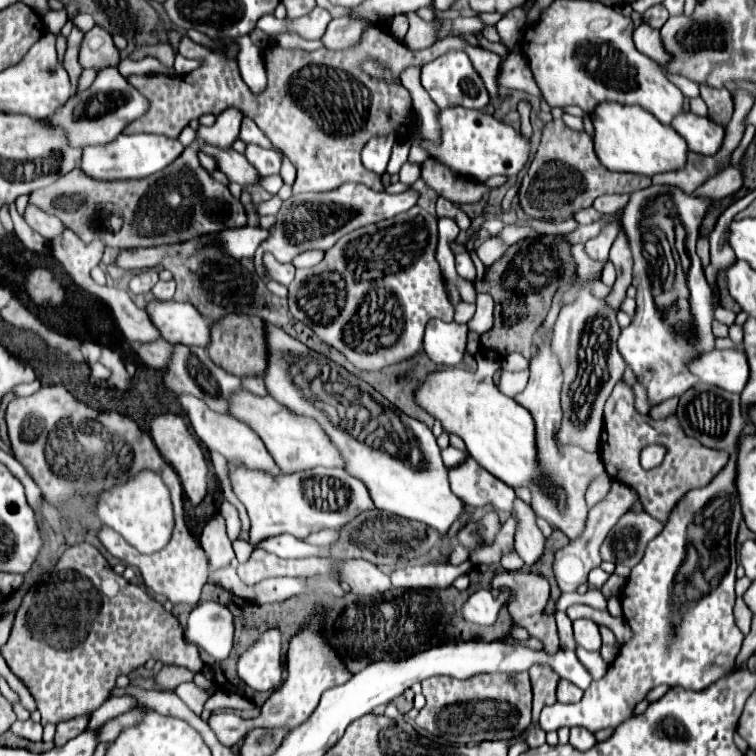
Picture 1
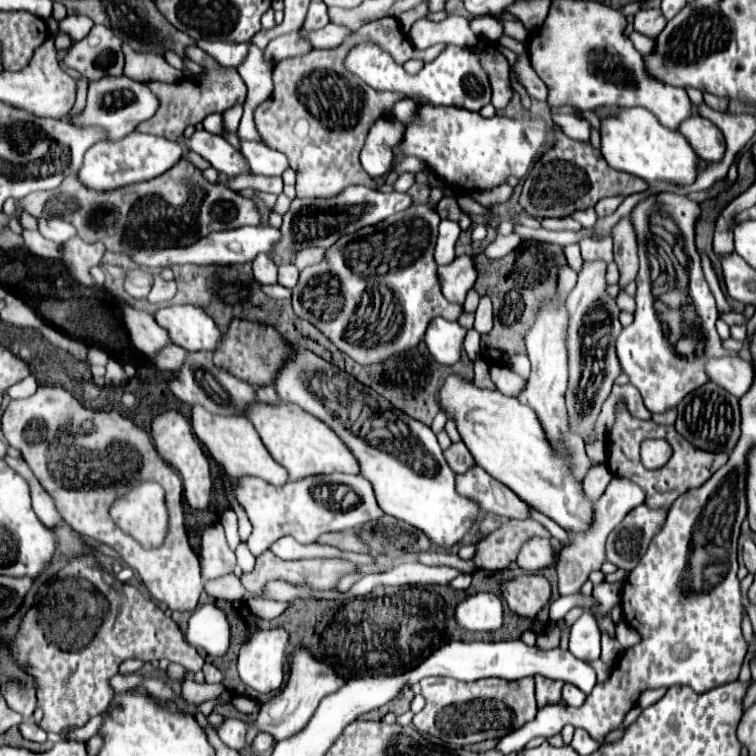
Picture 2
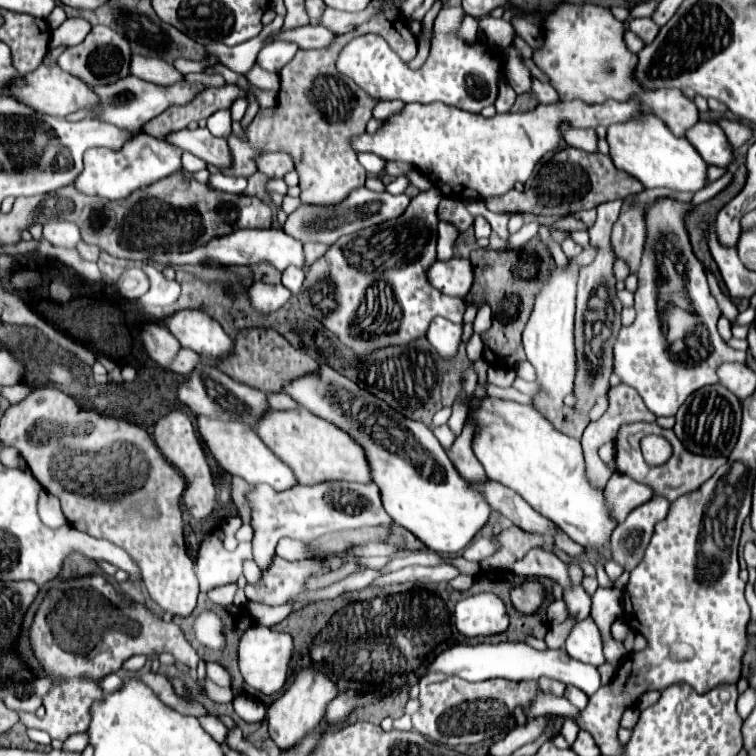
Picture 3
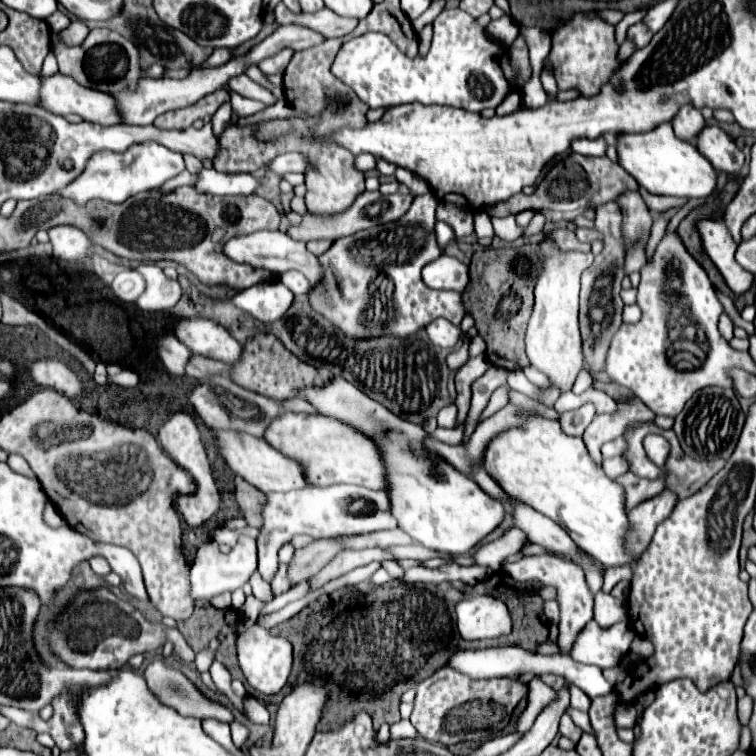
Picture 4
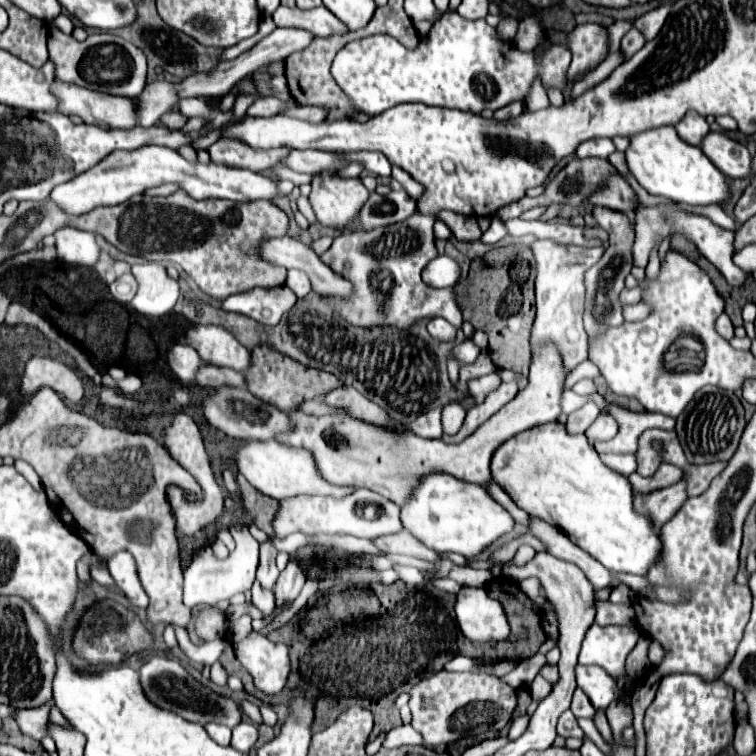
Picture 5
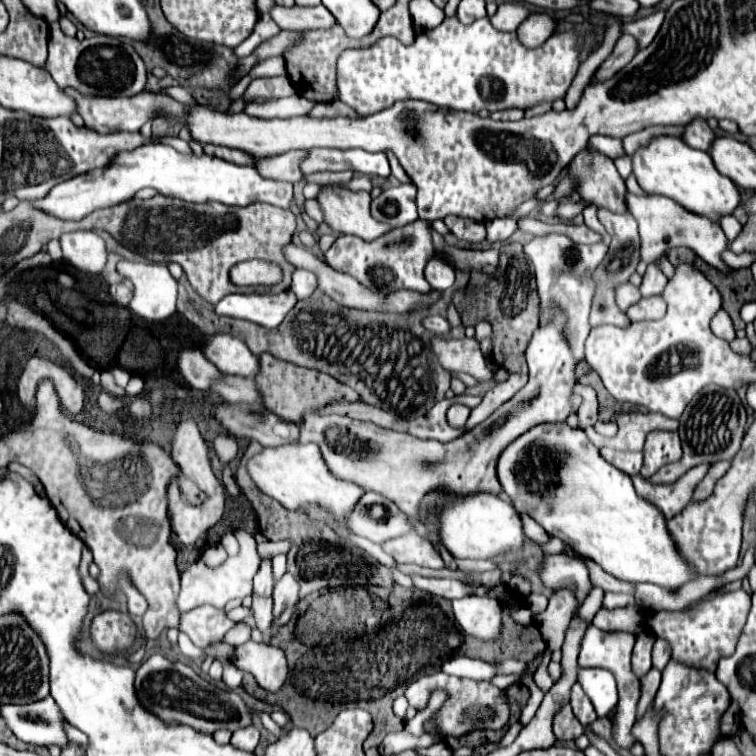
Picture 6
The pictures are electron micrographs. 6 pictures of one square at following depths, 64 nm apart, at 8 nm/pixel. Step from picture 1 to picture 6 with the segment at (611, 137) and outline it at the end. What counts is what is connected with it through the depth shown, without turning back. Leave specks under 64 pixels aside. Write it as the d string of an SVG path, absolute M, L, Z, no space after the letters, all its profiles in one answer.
M676 136L654 138L650 146L638 150L632 156L632 166L638 184L646 194L668 196L686 210L698 216L706 216L716 224L720 224L720 218L732 216L732 212L740 206L742 198L736 184L714 168L712 156L708 152L690 148L682 138Z

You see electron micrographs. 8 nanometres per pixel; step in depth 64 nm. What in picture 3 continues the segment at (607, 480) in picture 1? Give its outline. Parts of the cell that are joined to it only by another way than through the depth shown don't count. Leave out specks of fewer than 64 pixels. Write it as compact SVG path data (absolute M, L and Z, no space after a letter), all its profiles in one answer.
M626 384L614 386L614 388L608 392L608 396L610 396L610 406L608 406L608 410L604 412L604 416L598 418L598 420L594 420L594 422L590 422L588 428L586 428L584 434L582 434L582 448L584 448L584 454L586 454L586 468L588 468L588 474L594 476L594 482L598 482L598 484L606 484L606 480L612 476L610 470L606 468L606 464L600 462L600 458L598 458L598 448L600 448L602 444L606 444L606 442L610 442L610 440L616 440L618 430L620 430L620 426L624 426L624 424L632 424L632 422L654 422L654 420L656 420L656 416L654 416L654 414L646 408L646 404L642 402L640 394L638 394L634 388L628 388Z

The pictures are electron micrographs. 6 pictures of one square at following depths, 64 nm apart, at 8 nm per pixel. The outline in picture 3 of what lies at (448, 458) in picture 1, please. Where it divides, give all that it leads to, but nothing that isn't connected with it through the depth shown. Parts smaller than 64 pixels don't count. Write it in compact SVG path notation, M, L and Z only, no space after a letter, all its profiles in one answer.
M474 410L468 418L468 424L464 424L462 434L456 438L456 442L452 444L452 448L448 450L450 460L454 462L456 470L460 472L462 478L466 478L468 482L476 482L476 484L484 484L488 478L484 474L482 464L478 462L478 458L474 456L472 450L472 438L474 438Z

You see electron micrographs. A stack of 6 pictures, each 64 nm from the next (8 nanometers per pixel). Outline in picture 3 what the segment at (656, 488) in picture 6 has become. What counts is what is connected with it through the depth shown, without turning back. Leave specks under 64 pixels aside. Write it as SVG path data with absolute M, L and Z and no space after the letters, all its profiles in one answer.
M662 496L634 508L628 518L612 534L612 554L614 562L630 572L638 560L642 560L646 546L650 544L656 522L664 520L670 502Z

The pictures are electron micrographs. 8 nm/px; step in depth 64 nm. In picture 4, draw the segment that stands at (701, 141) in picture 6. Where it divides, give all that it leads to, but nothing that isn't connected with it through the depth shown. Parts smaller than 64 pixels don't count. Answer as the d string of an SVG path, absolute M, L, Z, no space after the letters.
M682 106L678 116L672 120L672 126L674 126L674 132L678 138L682 138L686 142L694 142L698 132L702 132L702 128L706 126L706 122L698 108Z

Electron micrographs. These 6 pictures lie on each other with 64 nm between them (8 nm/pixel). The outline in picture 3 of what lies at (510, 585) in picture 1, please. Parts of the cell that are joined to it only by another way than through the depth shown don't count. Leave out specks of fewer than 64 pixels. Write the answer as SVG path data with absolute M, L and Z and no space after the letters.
M526 582L520 588L514 588L510 592L510 598L512 598L514 606L520 612L530 614L530 612L534 612L540 606L540 602L542 602L542 590L544 588L542 588L540 582Z

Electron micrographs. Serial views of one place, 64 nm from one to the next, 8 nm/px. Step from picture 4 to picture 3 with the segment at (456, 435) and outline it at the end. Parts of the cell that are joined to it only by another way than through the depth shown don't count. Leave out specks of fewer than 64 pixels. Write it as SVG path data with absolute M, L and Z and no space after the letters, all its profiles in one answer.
M440 426L440 428L432 428L432 432L434 432L434 436L440 440L440 444L448 450L452 444L454 444L454 440L456 440L456 434L448 428L448 426Z

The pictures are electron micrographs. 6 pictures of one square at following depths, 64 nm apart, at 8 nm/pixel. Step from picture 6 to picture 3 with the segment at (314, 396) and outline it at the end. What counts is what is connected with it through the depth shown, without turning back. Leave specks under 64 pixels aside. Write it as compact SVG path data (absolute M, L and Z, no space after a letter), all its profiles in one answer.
M252 328L246 332L240 332L236 336L236 346L232 350L232 356L224 358L220 364L220 370L226 372L230 378L258 388L266 394L272 392L284 392L286 384L290 384L292 380L300 378L300 376L308 376L318 372L318 362L312 360L310 356L306 356L302 350L292 348L278 332L274 332L272 328Z

